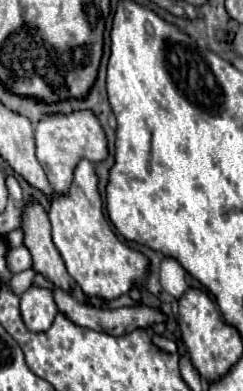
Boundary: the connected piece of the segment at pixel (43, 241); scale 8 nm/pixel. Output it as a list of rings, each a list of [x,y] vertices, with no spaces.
[[[28,200],[22,210],[20,230],[24,232],[24,246],[32,254],[32,266],[38,274],[50,280],[56,288],[70,292],[76,282],[66,272],[66,266],[50,236],[50,220],[42,204]]]

